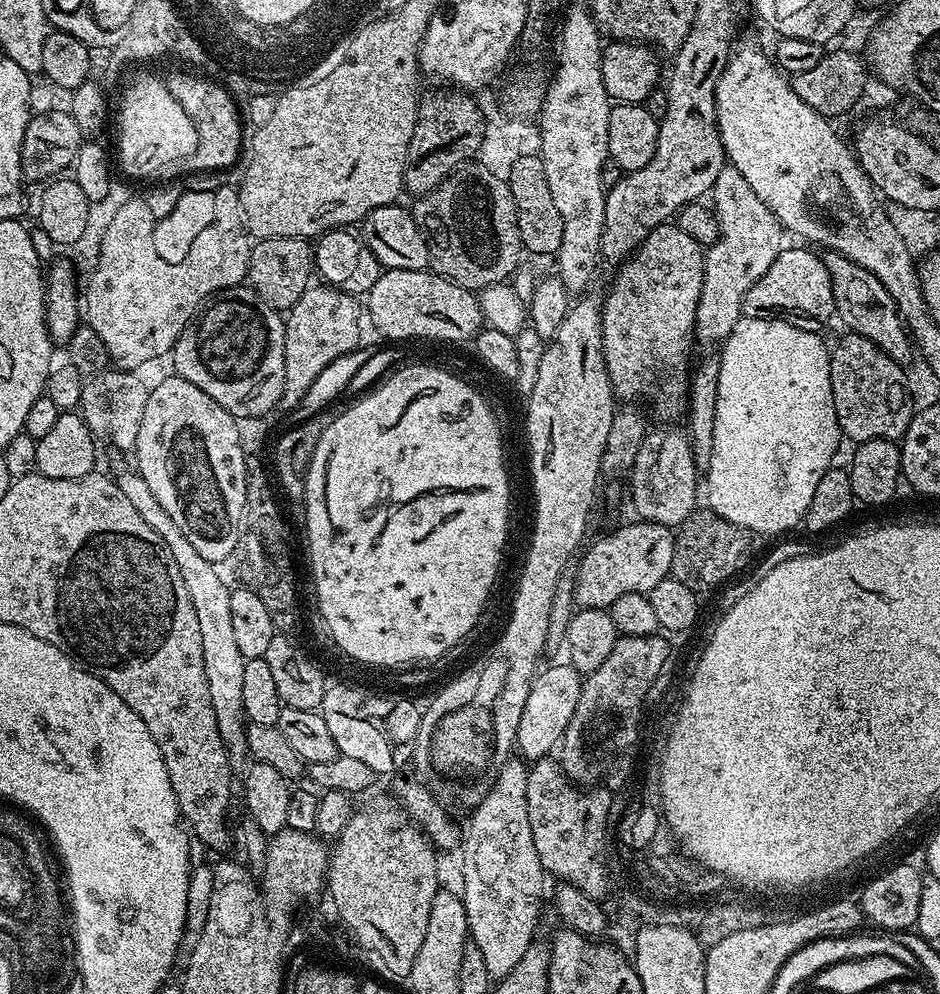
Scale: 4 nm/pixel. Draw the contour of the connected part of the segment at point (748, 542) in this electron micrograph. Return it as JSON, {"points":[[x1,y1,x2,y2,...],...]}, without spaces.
{"points":[[707,506,697,507,680,524,675,538,671,577,689,586,697,594,703,594,742,571,759,554,763,544,766,544,765,537,756,531,726,522]]}

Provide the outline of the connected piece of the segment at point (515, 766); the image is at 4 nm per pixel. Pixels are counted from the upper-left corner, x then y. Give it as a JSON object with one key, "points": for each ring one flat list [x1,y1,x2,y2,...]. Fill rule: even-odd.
{"points":[[510,758,502,766,490,794,482,798,477,808,471,809,472,821,468,824,468,832,463,833,464,865,460,872,464,875,464,892,462,899,466,906,468,919,468,935,471,943,482,950,482,958,486,962,486,970,493,978,510,974,518,962,522,962,522,954,537,939,536,919,540,916,540,903,544,900,544,880,546,873,538,858,538,850,534,850,534,834,530,834,530,818,526,810,526,782,529,765,520,758]]}

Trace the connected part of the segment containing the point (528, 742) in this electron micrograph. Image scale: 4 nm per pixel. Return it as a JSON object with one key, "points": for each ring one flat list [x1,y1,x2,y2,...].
{"points":[[567,662,541,667,533,676,530,694,526,694,526,706,522,706,522,718,518,718,514,745,515,751,525,761,545,759,551,753,548,751,563,741,566,726,570,726,570,718,574,718,574,709,578,707,581,683,581,673]]}

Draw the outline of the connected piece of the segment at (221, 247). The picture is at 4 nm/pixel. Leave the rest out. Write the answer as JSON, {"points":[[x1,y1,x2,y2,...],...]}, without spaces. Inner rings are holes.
{"points":[[192,174,189,180,176,180,173,184,164,184,161,188,152,188,141,196,132,196,112,217,104,228,104,237,100,240,100,253,96,256,96,269,88,280,88,289,82,292,82,312,88,320,87,327,98,334,102,346,108,352,108,359,117,369,136,370,139,364,148,364,159,356,167,357,172,347,178,342,182,330,192,323,194,317,201,311,202,305,209,298,223,294,237,286,243,285,248,278,248,254,250,237,244,230,244,216,240,212,240,193,228,184,219,184,216,178,204,174]]}

